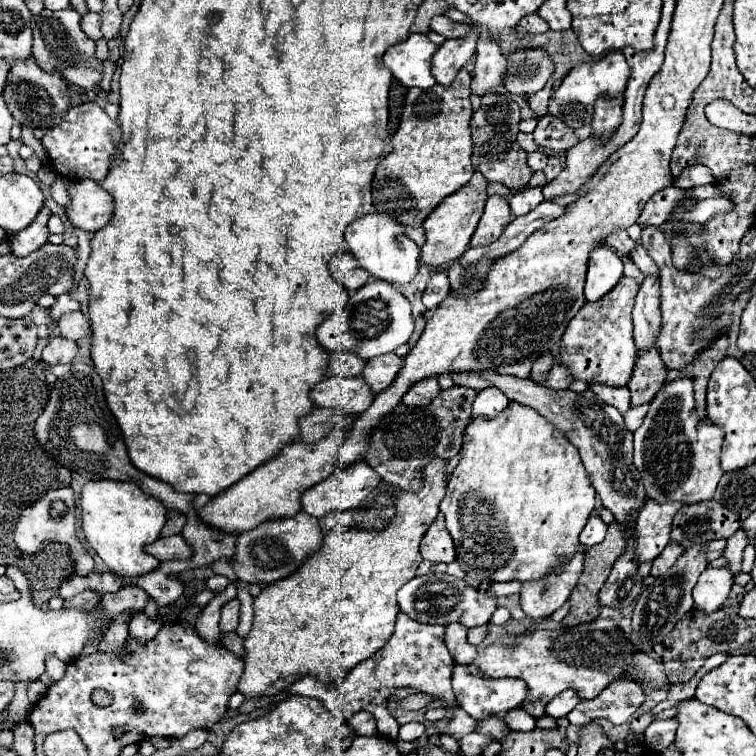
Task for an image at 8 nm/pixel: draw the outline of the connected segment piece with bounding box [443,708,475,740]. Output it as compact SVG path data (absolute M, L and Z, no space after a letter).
M453 708L455 710L455 718L447 724L447 730L443 734L461 740L463 736L467 736L469 732L475 732L475 720L471 720L471 716L467 716L467 712L463 712L463 708Z

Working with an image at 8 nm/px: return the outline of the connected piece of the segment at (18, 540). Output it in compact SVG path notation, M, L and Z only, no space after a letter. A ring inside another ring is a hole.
M69 486L65 488L57 488L51 490L47 494L43 494L39 500L35 500L35 504L29 504L27 508L23 508L23 512L19 514L17 520L17 528L13 532L15 536L15 546L19 548L19 552L23 554L37 554L43 542L59 542L65 544L69 548L69 556L73 560L73 568L77 576L89 576L95 568L91 554L83 548L83 544L77 538L77 530L75 530L75 502L73 502L73 490Z

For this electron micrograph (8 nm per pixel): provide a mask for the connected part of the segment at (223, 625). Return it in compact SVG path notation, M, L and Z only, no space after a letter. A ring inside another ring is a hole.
M229 600L223 608L221 608L221 622L219 628L221 632L235 632L239 626L239 600Z

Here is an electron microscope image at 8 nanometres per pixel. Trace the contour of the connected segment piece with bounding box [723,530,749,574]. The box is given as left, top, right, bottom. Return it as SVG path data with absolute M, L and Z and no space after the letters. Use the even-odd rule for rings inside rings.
M737 530L735 536L731 536L727 540L727 548L725 548L725 558L729 560L729 570L735 574L741 570L741 562L743 562L743 550L749 544L749 536L743 530Z

